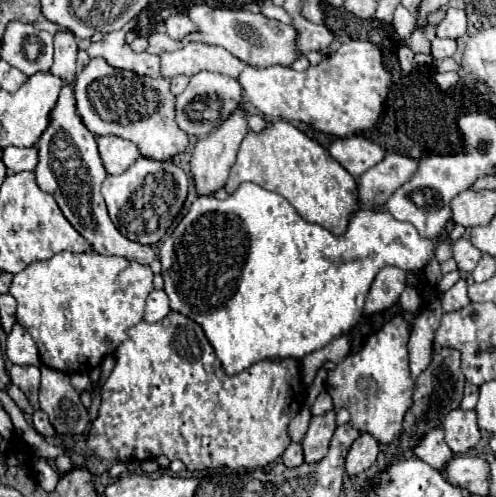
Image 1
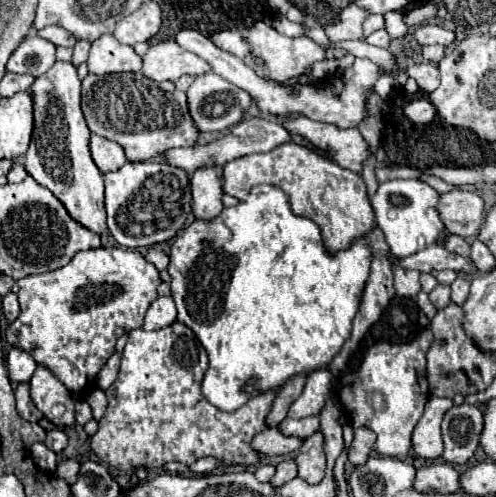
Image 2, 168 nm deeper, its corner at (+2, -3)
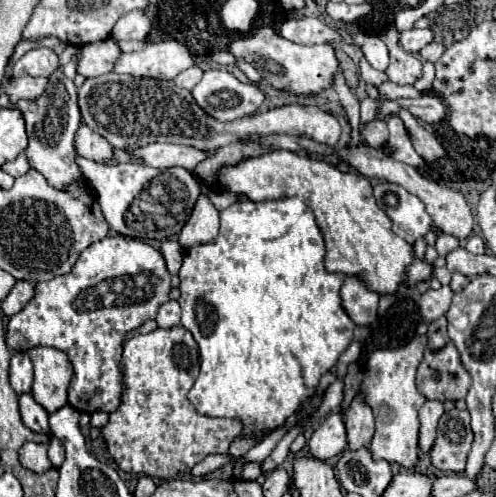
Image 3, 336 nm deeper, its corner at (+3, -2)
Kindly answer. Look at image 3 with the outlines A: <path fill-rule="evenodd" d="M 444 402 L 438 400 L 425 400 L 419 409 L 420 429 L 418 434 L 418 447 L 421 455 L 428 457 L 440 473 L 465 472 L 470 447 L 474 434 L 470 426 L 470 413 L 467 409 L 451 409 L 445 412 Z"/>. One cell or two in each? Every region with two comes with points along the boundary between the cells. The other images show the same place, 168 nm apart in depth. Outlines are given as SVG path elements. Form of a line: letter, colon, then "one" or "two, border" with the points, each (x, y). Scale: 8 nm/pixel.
A: two, border (446, 412), (438, 419), (436, 436), (427, 455)

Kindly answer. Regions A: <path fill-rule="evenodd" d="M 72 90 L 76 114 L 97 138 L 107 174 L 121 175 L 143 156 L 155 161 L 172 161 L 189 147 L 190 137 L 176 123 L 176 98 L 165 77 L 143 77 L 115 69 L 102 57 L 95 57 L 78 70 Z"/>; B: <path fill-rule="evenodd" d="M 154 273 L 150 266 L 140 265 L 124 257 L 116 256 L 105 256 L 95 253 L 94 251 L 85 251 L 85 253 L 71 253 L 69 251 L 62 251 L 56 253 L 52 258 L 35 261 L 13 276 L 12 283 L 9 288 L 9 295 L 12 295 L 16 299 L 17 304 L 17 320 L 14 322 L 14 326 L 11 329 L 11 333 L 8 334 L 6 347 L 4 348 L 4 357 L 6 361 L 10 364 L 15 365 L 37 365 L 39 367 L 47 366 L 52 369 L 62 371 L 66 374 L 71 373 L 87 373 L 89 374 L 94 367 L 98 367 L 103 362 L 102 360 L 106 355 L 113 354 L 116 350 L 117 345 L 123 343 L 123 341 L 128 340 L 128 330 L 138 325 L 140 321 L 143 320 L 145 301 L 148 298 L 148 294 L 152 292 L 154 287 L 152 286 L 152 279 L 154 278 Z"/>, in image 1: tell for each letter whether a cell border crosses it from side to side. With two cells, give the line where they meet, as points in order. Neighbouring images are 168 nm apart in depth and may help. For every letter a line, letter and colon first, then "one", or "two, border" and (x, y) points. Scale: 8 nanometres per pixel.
A: two, border (97, 138), (105, 134), (115, 134), (131, 140), (143, 155)
B: two, border (16, 320), (26, 329), (33, 340), (42, 365)

